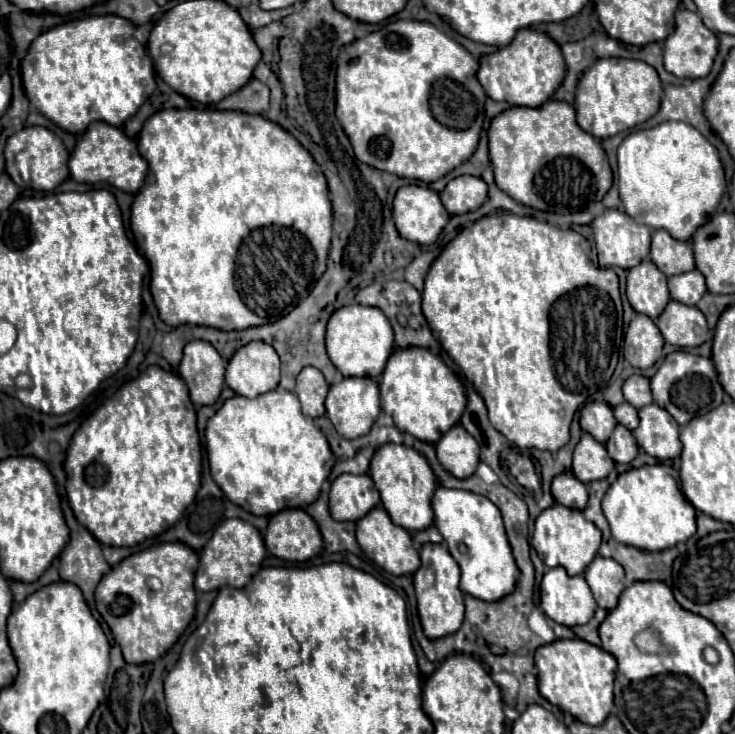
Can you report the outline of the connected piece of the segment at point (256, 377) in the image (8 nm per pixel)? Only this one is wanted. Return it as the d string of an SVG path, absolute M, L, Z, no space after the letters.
M254 341L242 347L228 363L226 385L242 397L258 397L278 387L280 359L270 345Z

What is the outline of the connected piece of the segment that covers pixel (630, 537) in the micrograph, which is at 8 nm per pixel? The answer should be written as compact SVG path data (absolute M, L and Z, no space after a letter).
M658 463L630 469L610 485L602 509L618 543L644 551L664 551L696 533L696 511L682 495L676 477L678 473L672 467Z

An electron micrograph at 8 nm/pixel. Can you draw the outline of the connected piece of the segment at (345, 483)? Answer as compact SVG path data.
M340 475L330 489L330 513L336 521L358 521L378 505L370 475Z

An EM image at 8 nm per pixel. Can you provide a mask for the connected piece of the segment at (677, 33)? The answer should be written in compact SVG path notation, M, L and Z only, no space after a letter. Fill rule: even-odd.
M680 9L676 13L676 29L664 41L664 67L666 67L666 71L676 75L676 77L686 77L686 79L706 77L712 69L716 53L718 53L718 39L710 29L704 27L700 15L686 11L686 9Z

